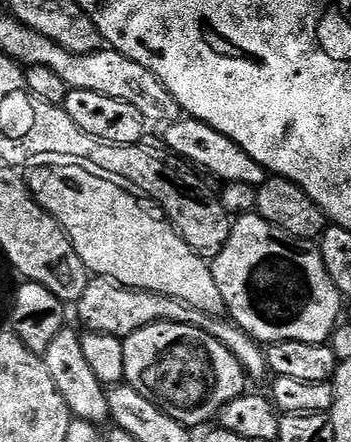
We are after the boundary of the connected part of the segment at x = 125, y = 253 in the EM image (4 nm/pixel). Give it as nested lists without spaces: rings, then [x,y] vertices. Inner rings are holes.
[[[59,164],[56,170],[49,171],[44,178],[39,174],[33,175],[29,178],[29,185],[41,208],[52,214],[69,235],[73,248],[77,248],[77,256],[81,256],[88,271],[100,278],[117,280],[123,286],[131,286],[135,290],[148,290],[154,294],[176,298],[206,314],[222,315],[225,307],[221,288],[217,288],[217,280],[213,280],[208,259],[202,258],[174,226],[162,217],[154,218],[126,185],[99,172],[79,174],[75,166],[78,165]]]

